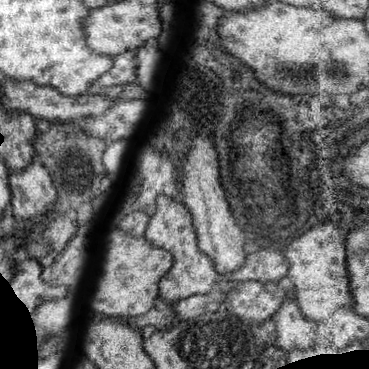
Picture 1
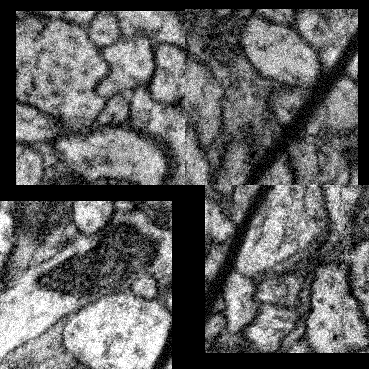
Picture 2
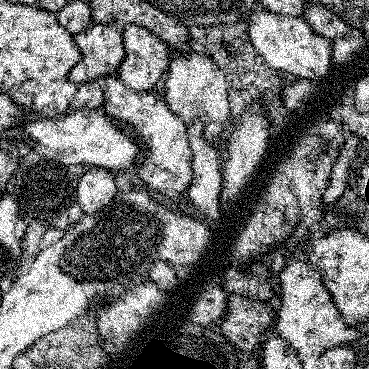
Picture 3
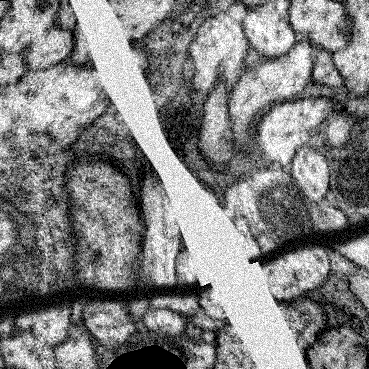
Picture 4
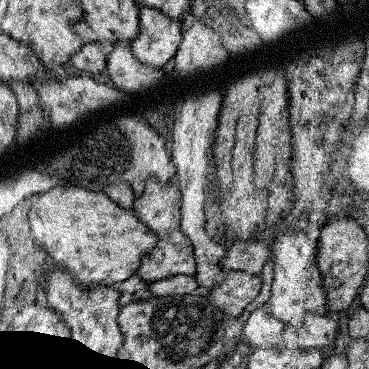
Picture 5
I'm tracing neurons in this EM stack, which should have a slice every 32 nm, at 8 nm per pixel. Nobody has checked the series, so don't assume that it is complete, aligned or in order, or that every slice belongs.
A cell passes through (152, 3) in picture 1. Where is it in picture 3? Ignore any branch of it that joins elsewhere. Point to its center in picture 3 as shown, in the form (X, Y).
(102, 45)

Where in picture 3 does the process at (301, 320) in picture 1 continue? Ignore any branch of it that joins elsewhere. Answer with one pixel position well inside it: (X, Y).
(281, 362)

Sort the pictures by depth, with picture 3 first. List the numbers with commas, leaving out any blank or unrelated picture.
3, 2, 5, 4, 1

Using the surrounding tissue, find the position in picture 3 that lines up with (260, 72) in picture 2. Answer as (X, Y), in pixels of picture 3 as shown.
(267, 61)

